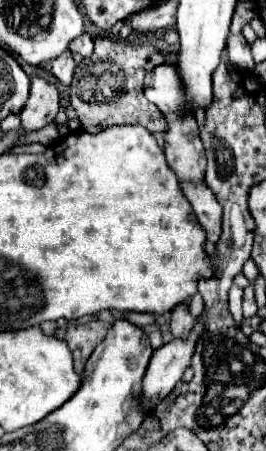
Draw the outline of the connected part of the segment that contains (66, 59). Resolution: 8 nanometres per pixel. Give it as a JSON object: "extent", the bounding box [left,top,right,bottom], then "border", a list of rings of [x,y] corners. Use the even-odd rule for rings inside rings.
{"extent":[42,50,76,84],"border":[[[66,50],[66,52],[64,52],[62,56],[58,56],[56,60],[44,62],[42,66],[44,66],[46,70],[50,70],[50,72],[52,72],[60,82],[64,82],[64,84],[70,84],[72,76],[74,76],[74,68],[76,68],[70,50]]]}

